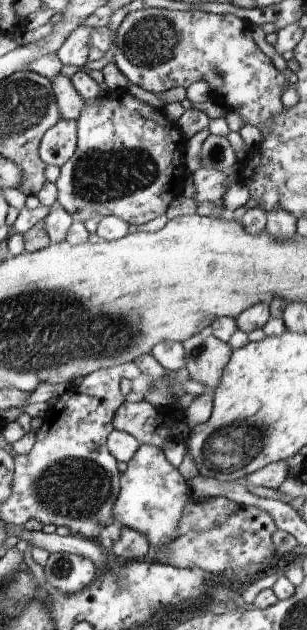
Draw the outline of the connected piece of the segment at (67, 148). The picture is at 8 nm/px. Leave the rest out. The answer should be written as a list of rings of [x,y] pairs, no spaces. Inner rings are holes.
[[[62,118],[43,134],[39,155],[45,165],[54,165],[60,168],[73,157],[76,147],[77,122]]]

